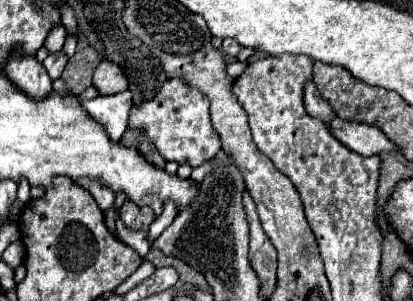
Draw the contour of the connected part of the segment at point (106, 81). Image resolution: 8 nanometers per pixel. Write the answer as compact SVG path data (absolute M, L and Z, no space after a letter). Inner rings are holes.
M105 60L93 72L93 86L101 96L111 96L127 90L127 78L119 66Z

